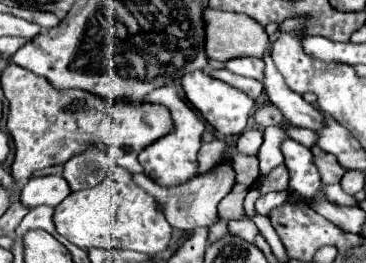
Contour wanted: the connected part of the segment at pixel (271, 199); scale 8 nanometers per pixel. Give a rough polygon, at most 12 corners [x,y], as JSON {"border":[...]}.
{"border":[[287,191],[265,193],[257,199],[255,211],[269,215],[287,201]]}

